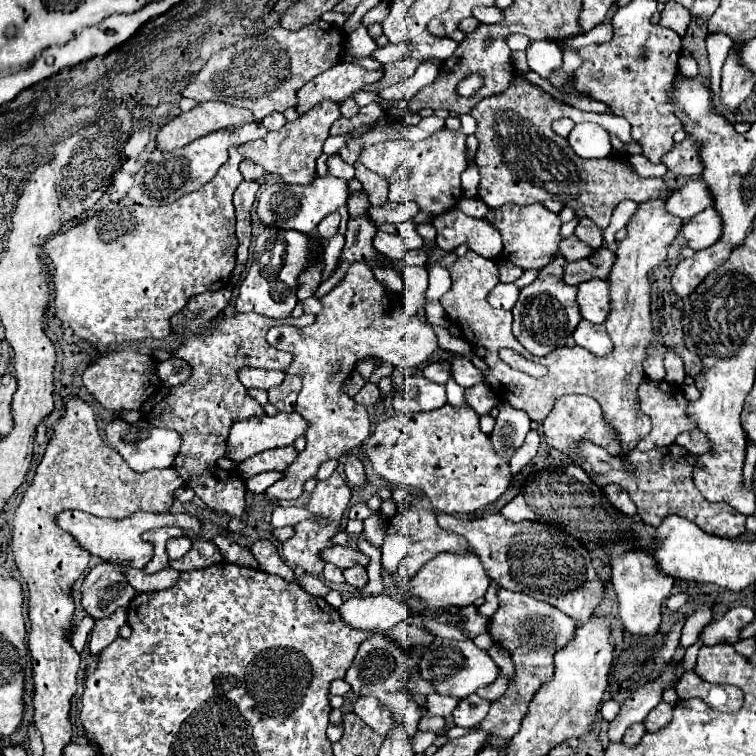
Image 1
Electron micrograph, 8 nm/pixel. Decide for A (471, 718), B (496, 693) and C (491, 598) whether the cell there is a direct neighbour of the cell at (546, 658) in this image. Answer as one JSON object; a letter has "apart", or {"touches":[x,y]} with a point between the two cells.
{"A":{"touches":[485,715]},"B":{"touches":[501,697]},"C":{"touches":[498,604]}}

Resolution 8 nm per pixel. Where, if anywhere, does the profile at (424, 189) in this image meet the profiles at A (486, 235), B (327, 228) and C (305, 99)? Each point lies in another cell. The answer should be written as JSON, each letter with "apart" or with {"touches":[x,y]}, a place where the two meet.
{"A":{"touches":[445,210]},"B":"apart","C":"apart"}

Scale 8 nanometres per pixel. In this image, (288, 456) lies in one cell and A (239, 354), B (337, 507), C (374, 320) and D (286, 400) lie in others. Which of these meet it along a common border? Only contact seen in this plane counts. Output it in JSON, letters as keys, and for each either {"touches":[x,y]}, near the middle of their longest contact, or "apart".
{"A":{"touches":[240,474]},"B":"apart","C":{"touches":[291,463]},"D":"apart"}

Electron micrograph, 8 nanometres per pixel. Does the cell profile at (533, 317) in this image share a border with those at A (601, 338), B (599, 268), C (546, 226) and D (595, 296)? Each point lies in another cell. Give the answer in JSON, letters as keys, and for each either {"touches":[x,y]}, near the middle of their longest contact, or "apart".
{"A":{"touches":[576,327]},"B":{"touches":[564,281]},"C":{"touches":[550,263]},"D":{"touches":[577,304]}}

